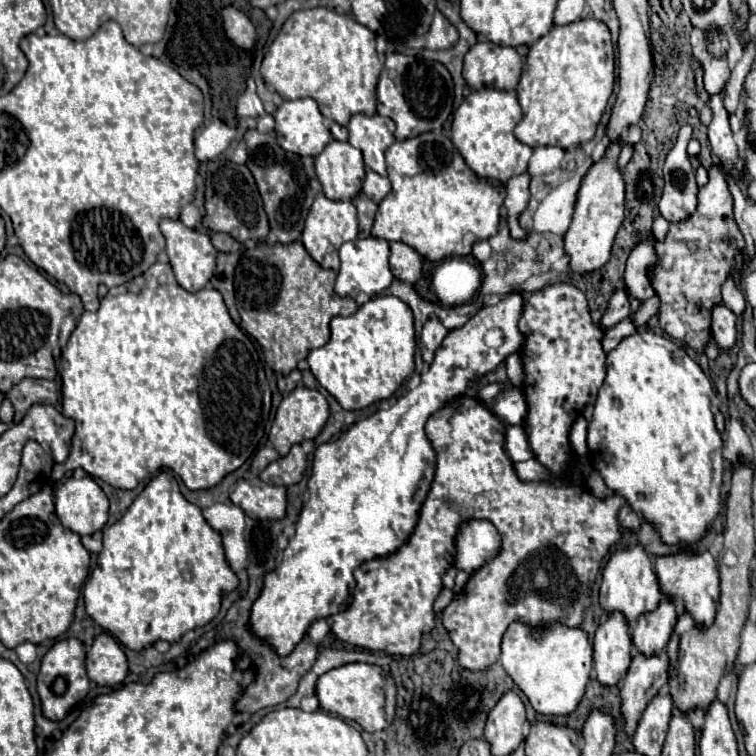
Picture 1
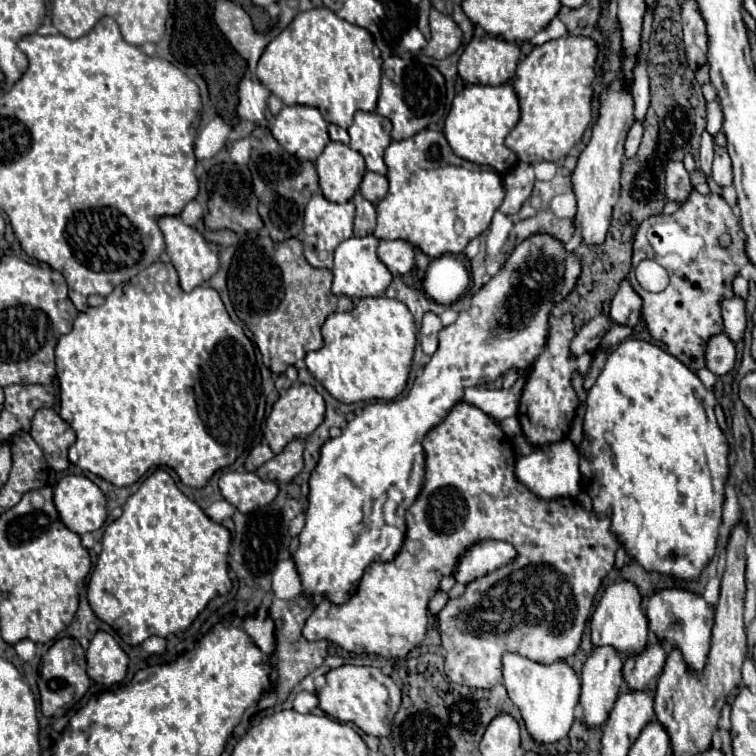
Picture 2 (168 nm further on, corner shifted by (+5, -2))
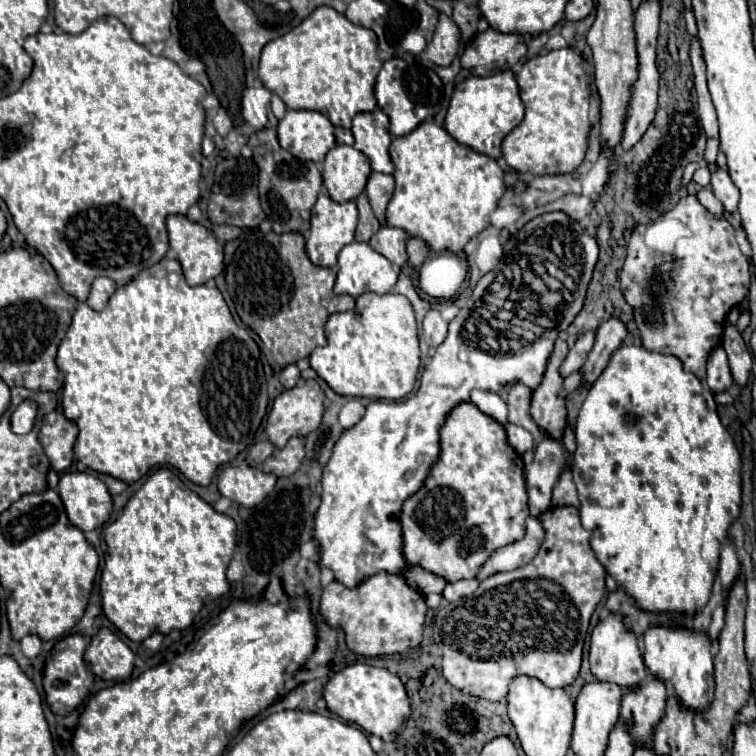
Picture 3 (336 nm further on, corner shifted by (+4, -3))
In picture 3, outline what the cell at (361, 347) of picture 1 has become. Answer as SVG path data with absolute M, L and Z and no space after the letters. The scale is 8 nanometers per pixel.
M365 292L353 310L331 314L325 324L327 344L309 356L311 368L343 396L399 400L407 396L419 374L419 338L411 302L401 294Z

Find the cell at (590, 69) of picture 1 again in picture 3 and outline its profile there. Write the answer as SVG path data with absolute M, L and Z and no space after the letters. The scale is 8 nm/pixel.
M561 48L531 58L517 74L517 84L519 96L525 104L525 118L503 140L501 152L507 166L517 174L571 174L585 158L591 130L589 90L583 76L581 54L571 48Z

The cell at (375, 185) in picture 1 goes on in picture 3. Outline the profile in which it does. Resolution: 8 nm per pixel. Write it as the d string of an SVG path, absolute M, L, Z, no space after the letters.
M371 172L369 182L365 186L365 194L369 196L373 214L377 216L377 220L383 224L385 222L385 208L393 196L395 190L395 182L391 174L379 174L379 172Z

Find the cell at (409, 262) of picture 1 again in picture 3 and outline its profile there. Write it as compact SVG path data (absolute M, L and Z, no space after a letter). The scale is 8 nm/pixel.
M383 224L373 234L369 244L373 246L373 250L383 254L391 264L395 264L399 268L399 266L403 266L407 262L407 252L405 252L407 240L409 240L409 234L405 230Z

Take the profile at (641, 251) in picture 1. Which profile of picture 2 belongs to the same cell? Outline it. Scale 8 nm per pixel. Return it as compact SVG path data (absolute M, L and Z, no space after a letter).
M622 279L620 287L618 287L618 293L612 299L612 307L610 307L612 321L620 323L620 325L624 323L624 325L634 327L638 323L640 311L642 311L642 299L640 299L640 295L632 289L632 285L630 285L628 279Z

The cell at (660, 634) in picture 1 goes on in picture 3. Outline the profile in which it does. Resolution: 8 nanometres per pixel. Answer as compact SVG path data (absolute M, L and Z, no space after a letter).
M649 680L645 688L635 688L633 692L623 690L621 720L625 722L633 744L645 746L655 732L655 726L665 716L667 688L661 680Z

